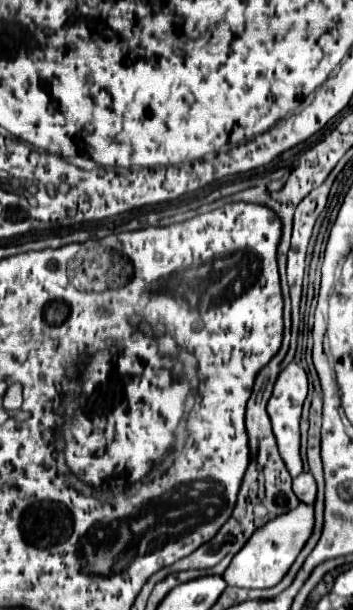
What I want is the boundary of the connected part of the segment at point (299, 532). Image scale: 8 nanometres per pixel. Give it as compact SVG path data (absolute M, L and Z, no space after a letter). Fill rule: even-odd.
M299 503L289 513L283 513L281 517L275 517L273 521L259 527L251 539L245 543L245 547L233 557L229 569L223 573L223 579L231 587L243 587L243 589L271 589L275 587L291 569L297 555L313 535L315 525L315 509L313 505Z

